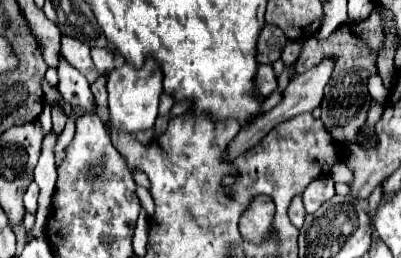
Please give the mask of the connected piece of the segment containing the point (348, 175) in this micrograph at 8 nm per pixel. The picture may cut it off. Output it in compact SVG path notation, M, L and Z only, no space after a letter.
M336 164L336 168L332 168L334 182L350 182L352 178L354 178L354 172L346 164Z

